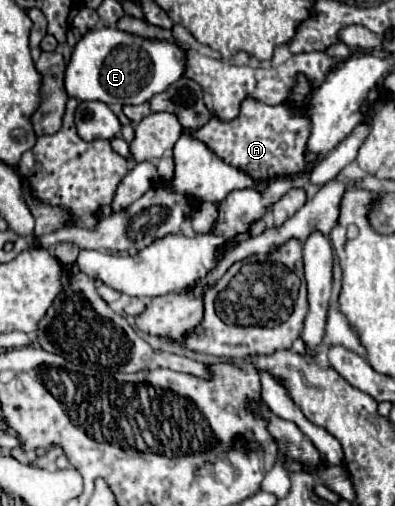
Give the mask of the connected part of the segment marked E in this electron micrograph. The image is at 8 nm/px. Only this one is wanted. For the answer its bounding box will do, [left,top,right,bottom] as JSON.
[65,27,185,105]

